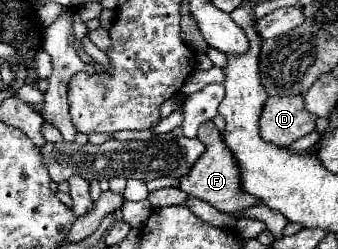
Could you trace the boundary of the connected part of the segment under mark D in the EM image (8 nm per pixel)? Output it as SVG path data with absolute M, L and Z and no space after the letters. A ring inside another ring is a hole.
M269 98L261 114L261 136L281 148L315 130L317 116L309 114L299 98Z

